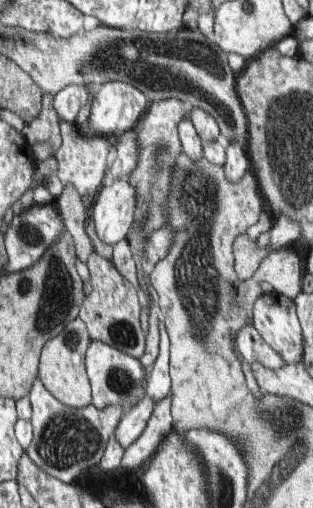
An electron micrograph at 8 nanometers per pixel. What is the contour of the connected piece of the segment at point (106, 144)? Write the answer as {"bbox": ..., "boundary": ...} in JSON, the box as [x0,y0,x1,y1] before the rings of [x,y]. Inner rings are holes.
{"bbox":[54,119,119,205],"boundary":[[[60,119],[59,126],[62,144],[54,153],[58,164],[58,178],[64,187],[72,184],[82,196],[82,202],[83,198],[90,196],[90,202],[93,205],[102,183],[108,178],[108,170],[117,156],[119,135],[97,135],[84,139],[79,131],[72,128],[70,122]]]}

